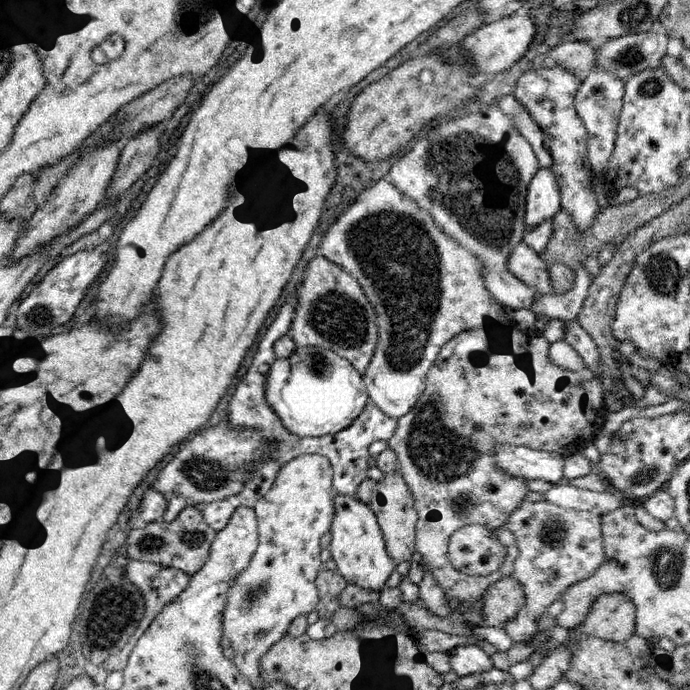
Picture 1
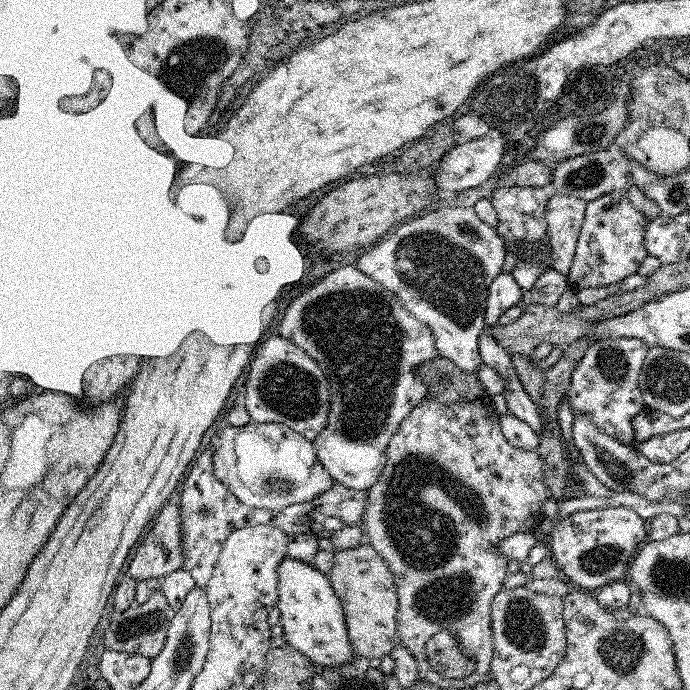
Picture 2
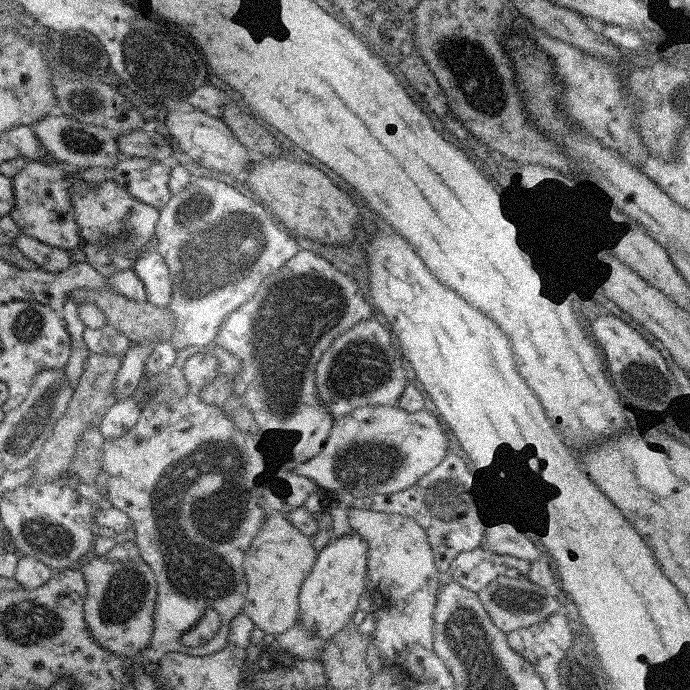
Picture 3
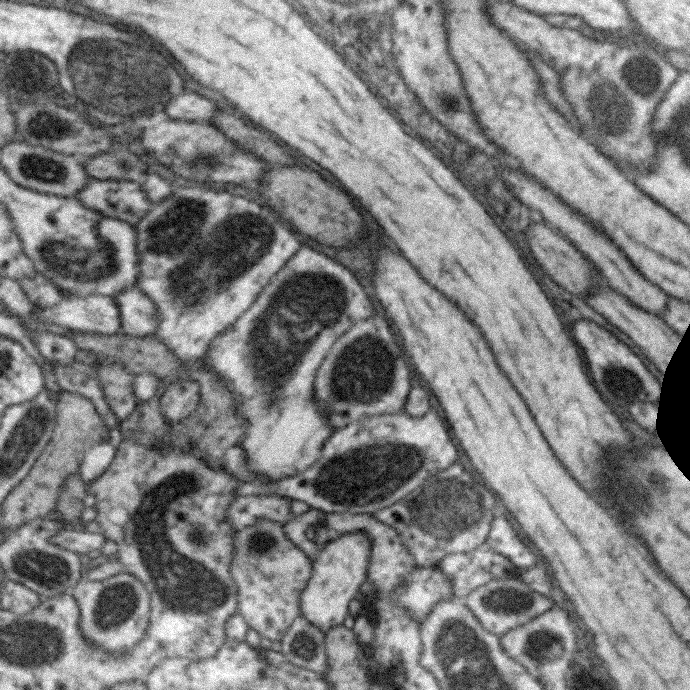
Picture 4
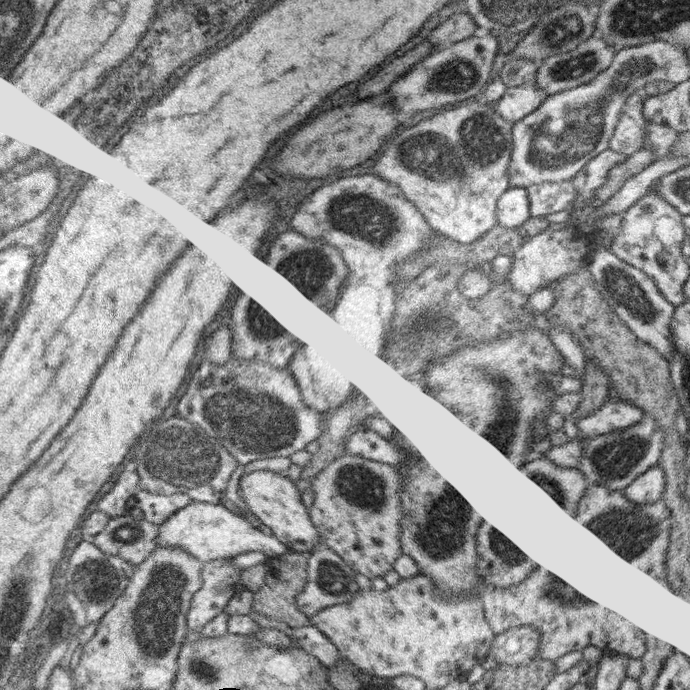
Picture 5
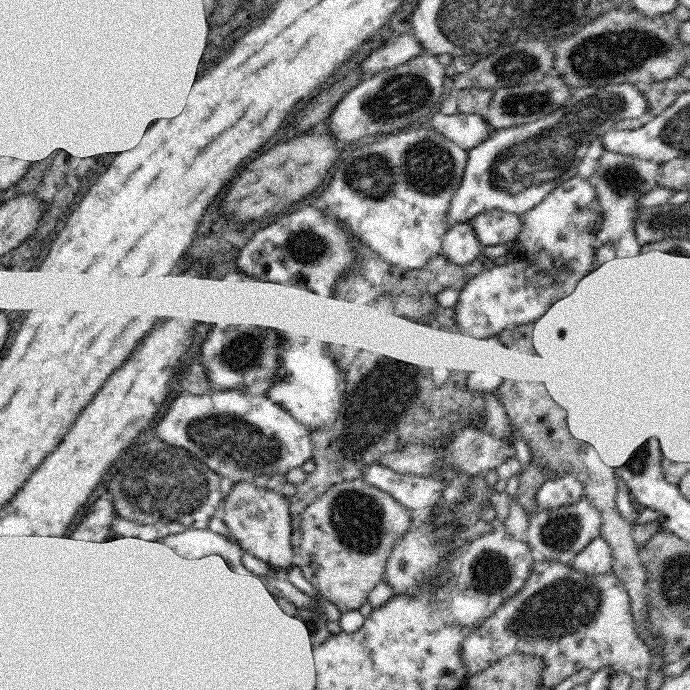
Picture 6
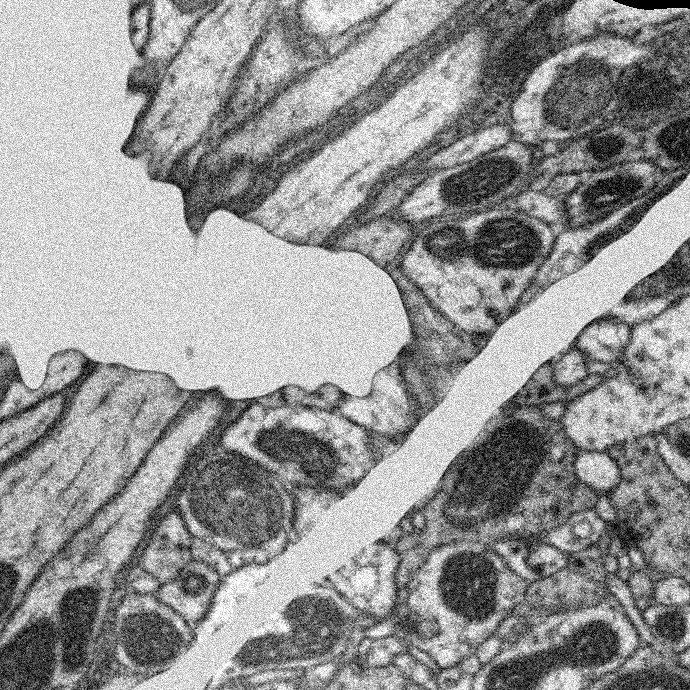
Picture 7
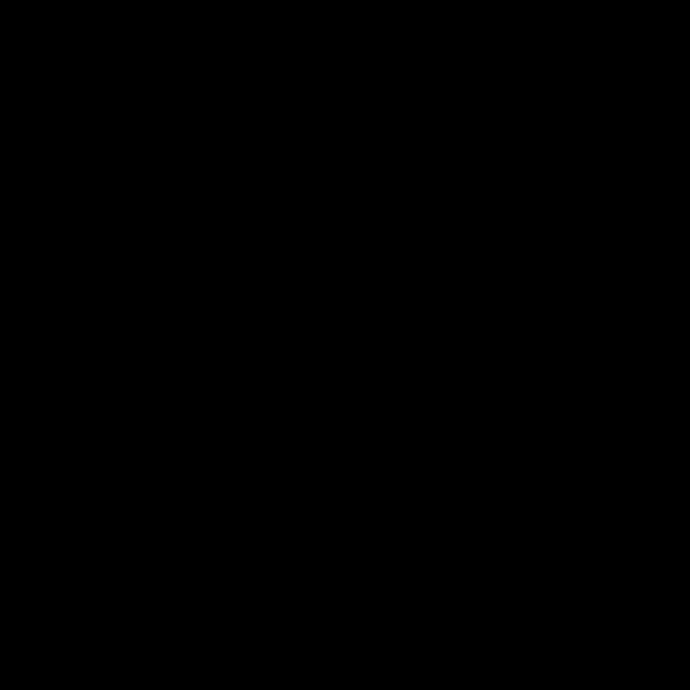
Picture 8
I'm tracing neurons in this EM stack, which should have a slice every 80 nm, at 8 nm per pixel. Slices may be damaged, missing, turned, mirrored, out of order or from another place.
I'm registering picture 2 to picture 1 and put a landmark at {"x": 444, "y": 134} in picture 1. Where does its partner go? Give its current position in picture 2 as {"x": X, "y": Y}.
{"x": 425, "y": 229}

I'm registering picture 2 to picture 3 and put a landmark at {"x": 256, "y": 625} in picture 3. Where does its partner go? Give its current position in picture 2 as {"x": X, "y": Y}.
{"x": 390, "y": 652}

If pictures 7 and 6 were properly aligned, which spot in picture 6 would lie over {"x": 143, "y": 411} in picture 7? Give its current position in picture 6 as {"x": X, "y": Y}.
{"x": 64, "y": 395}

